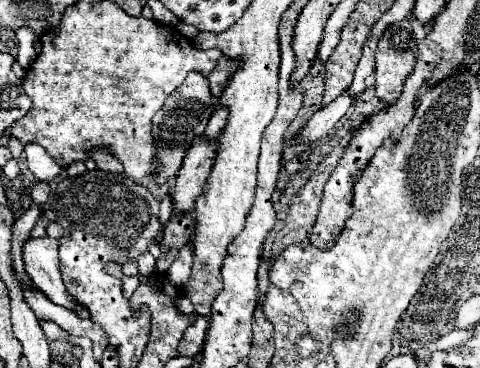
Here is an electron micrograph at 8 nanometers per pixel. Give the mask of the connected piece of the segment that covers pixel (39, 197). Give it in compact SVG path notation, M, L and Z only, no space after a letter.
M36 182L36 184L34 184L32 188L28 188L26 192L30 194L30 198L32 198L38 206L42 206L42 204L48 200L50 188L48 188L48 184L46 184L46 182Z

